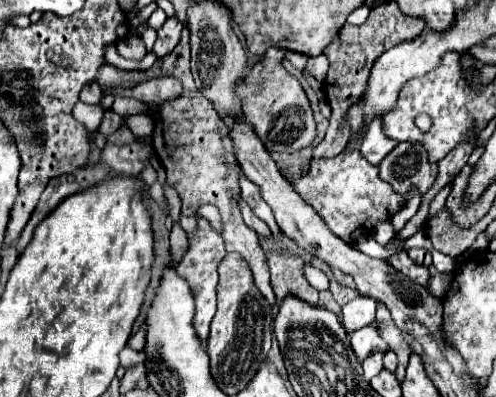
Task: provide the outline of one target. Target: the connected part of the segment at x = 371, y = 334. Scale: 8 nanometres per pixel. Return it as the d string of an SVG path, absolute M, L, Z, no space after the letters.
M374 325L350 333L350 343L360 361L364 361L374 351L388 351L388 345L382 341L382 337L378 337L378 329Z

